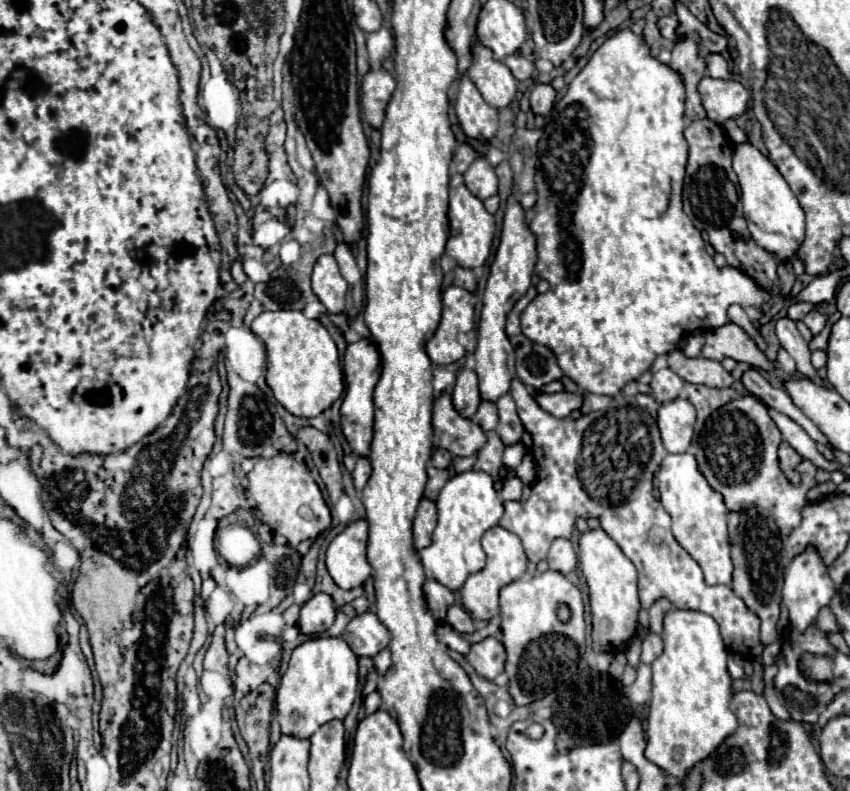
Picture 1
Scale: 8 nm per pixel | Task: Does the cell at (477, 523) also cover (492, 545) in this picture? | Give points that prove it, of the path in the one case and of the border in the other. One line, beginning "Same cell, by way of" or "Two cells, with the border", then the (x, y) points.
Two cells, with the border (458, 593), (469, 578), (469, 575), (478, 573), (485, 567), (486, 553), (483, 551), (481, 539), (491, 527), (499, 525)

